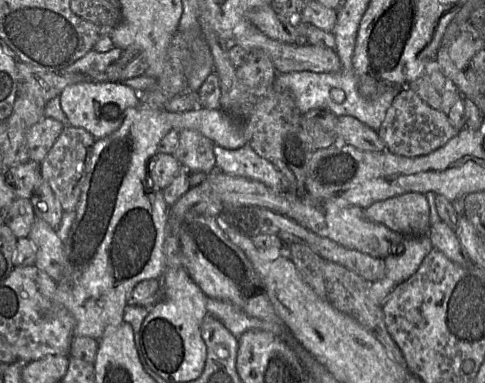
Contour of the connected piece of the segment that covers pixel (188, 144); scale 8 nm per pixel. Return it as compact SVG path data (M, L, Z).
M184 129L179 132L178 147L174 155L181 166L188 170L210 174L216 167L214 146L212 140L198 131Z

